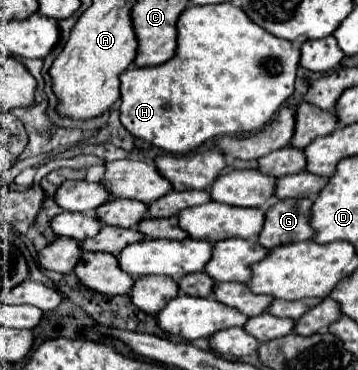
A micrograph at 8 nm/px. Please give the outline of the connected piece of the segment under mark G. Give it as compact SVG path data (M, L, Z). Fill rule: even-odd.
M312 198L278 200L266 212L266 222L258 242L272 250L282 244L310 240L314 236L314 230L310 228L310 208Z

